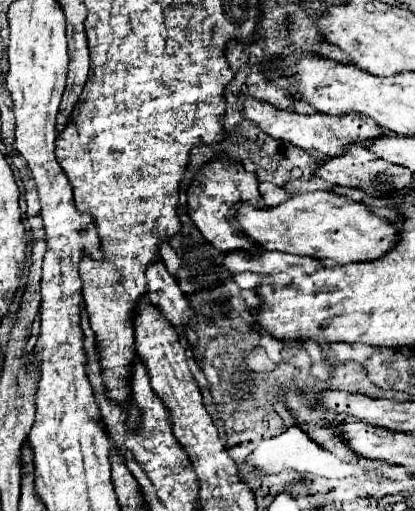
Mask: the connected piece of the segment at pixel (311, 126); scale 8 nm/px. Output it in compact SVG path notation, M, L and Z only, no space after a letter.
M246 97L244 117L258 123L262 127L262 131L266 131L268 135L272 135L276 139L284 139L300 149L316 149L328 157L342 155L342 151L346 151L346 145L354 145L354 143L378 139L378 135L386 135L386 131L378 123L374 123L374 119L370 119L366 115L358 115L358 113L340 115L340 117L338 115L322 115L322 113L300 115L300 113L290 113L290 111L278 111L270 103L262 103L254 97Z

